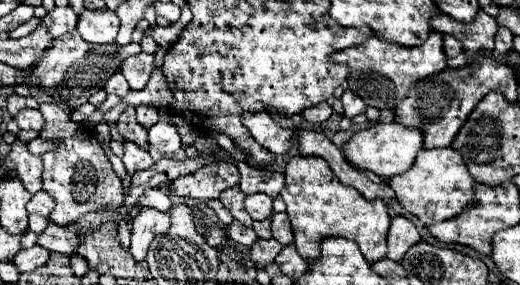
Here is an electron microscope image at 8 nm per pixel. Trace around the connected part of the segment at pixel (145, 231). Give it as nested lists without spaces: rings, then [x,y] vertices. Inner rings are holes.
[[[145,208],[139,212],[139,216],[133,222],[133,234],[131,234],[131,256],[135,262],[143,262],[149,250],[149,244],[157,234],[165,234],[171,226],[171,220],[165,212],[159,212],[155,208]]]

